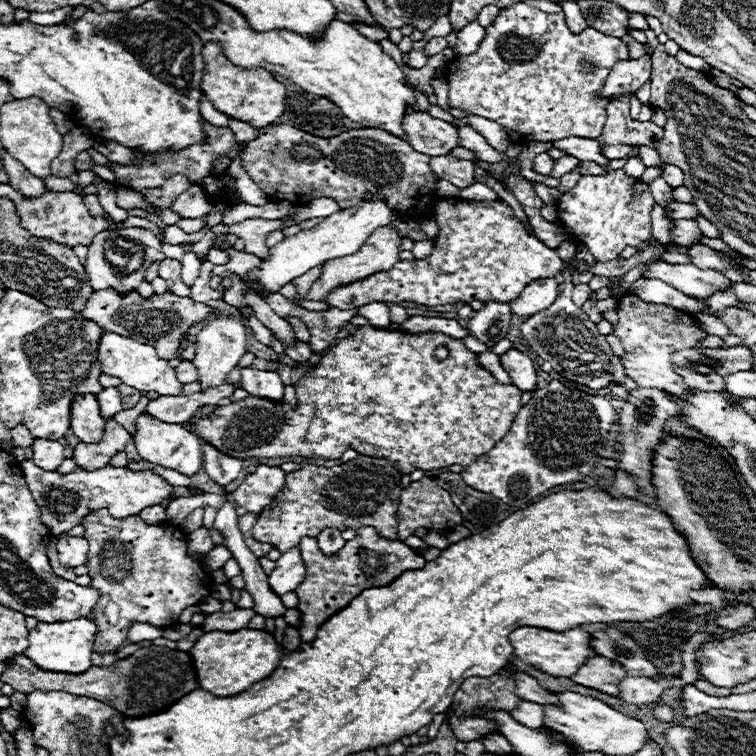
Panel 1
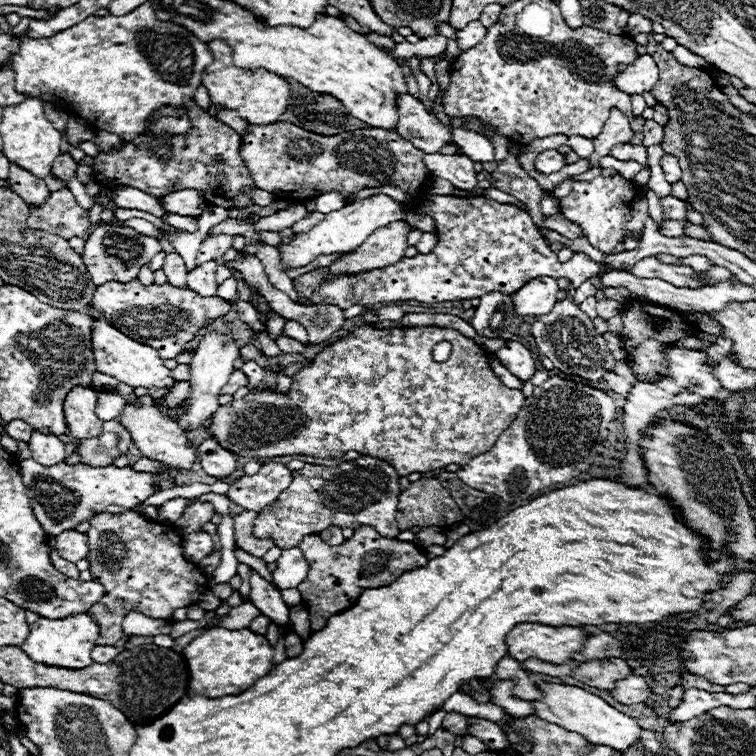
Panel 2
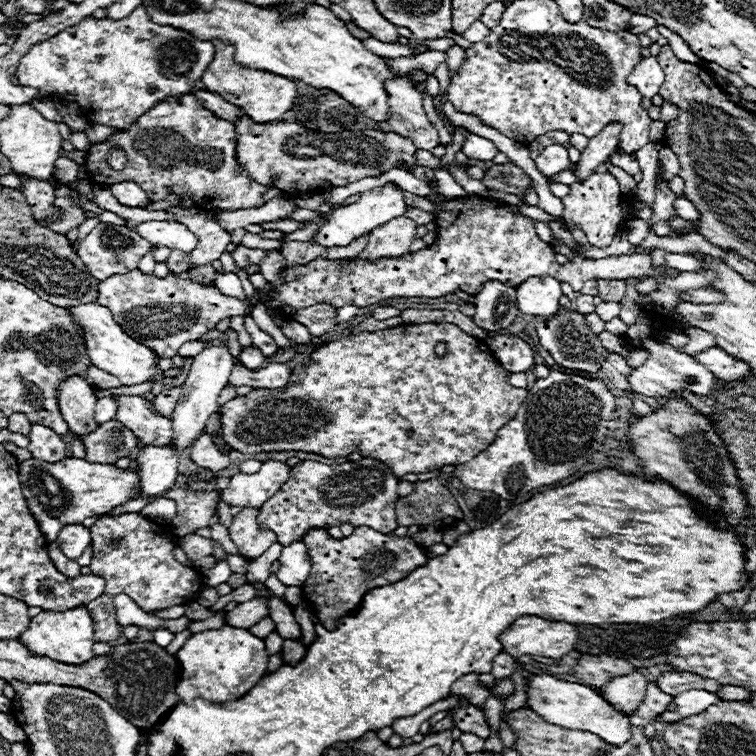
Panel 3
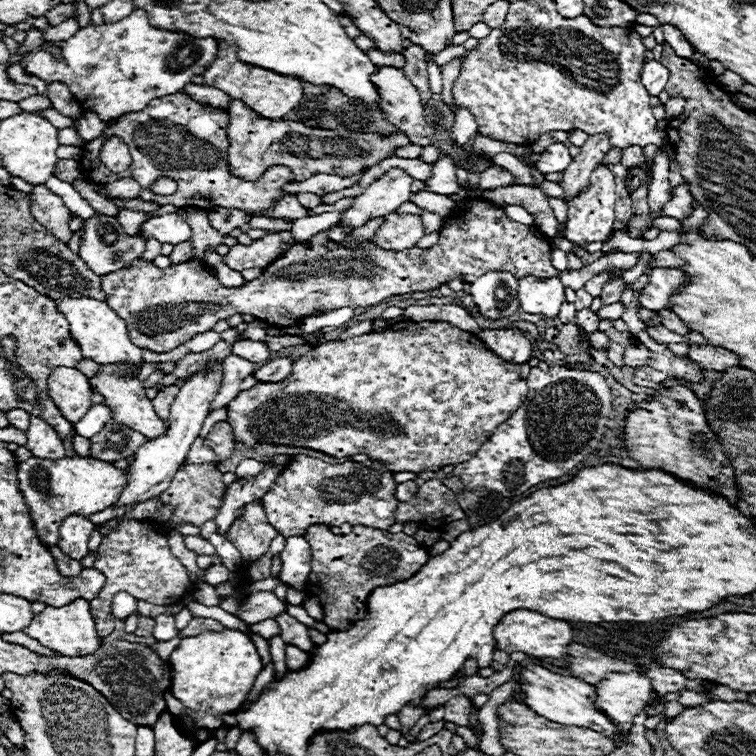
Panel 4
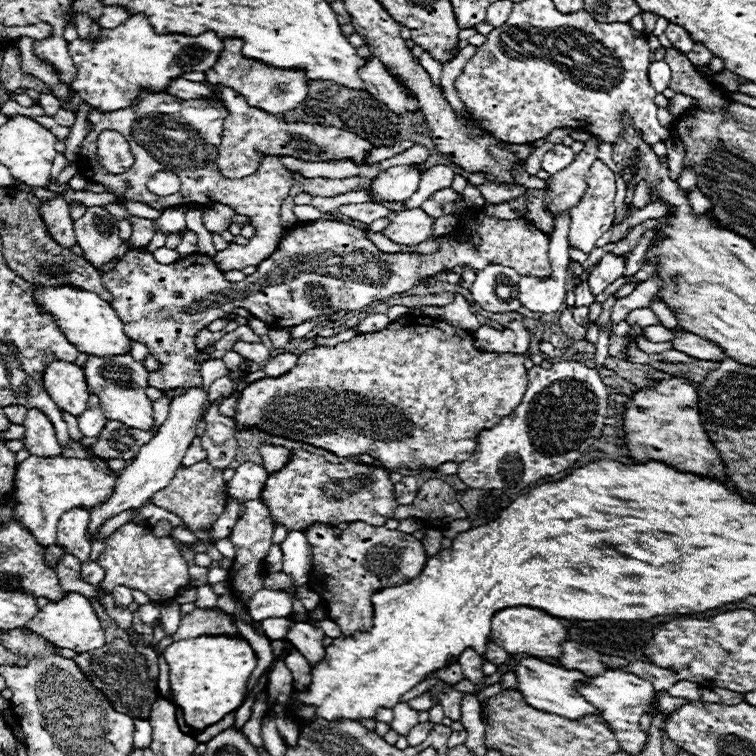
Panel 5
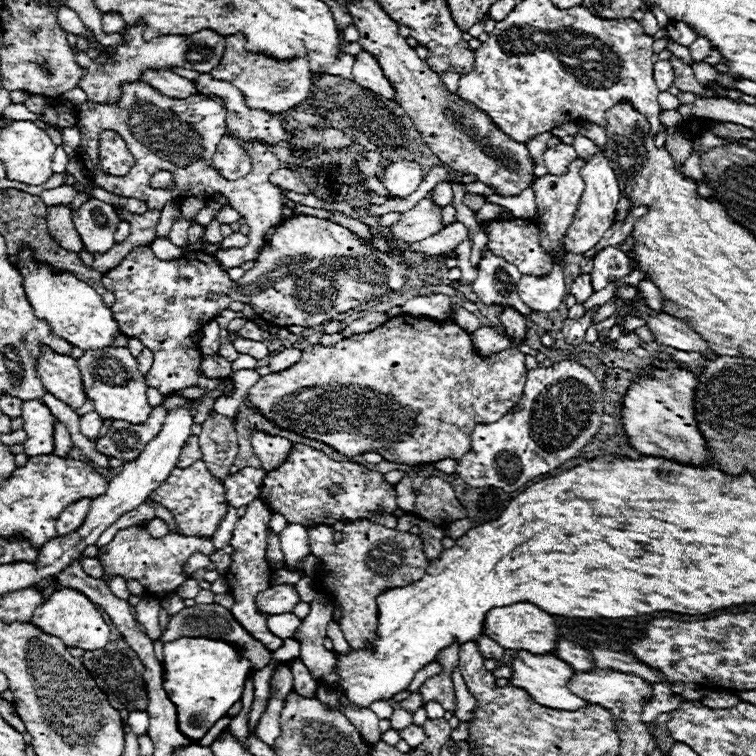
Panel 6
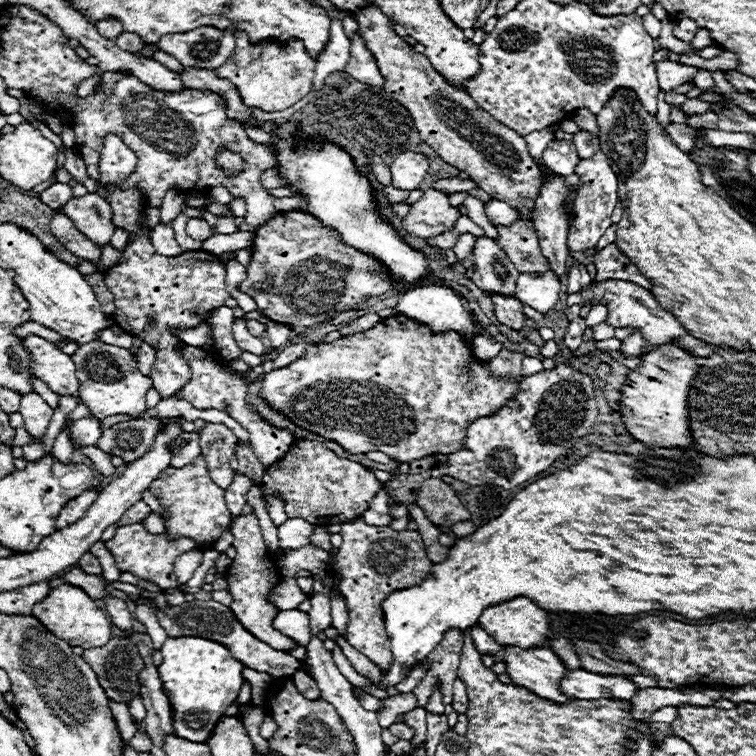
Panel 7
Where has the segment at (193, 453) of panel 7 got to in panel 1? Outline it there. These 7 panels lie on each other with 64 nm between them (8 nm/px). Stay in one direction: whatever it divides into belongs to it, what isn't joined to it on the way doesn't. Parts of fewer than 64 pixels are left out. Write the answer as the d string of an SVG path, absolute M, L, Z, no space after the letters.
M208 442L202 446L202 458L204 458L206 474L214 482L218 482L220 486L226 486L228 482L232 482L240 474L240 470L242 470L242 460L222 454L220 450L216 450Z

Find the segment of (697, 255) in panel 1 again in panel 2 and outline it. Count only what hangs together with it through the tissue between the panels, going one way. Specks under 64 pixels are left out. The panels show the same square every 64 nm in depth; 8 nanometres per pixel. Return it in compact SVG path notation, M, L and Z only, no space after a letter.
M688 256L688 258L682 258L682 264L690 266L694 272L706 272L712 266L712 262L706 256Z

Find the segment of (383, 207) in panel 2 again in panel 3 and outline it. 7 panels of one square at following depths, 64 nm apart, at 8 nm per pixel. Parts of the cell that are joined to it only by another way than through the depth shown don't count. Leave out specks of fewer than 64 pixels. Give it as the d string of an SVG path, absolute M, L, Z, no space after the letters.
M394 182L386 184L386 186L378 186L378 188L372 188L368 192L362 192L360 200L350 204L350 206L344 206L344 208L338 208L334 214L326 216L328 222L318 230L318 234L314 236L312 242L318 242L322 246L346 246L350 244L350 240L354 240L356 236L362 236L366 232L370 232L372 228L396 218L396 216L404 216L404 210L406 210L406 202L404 202L404 188L396 188Z

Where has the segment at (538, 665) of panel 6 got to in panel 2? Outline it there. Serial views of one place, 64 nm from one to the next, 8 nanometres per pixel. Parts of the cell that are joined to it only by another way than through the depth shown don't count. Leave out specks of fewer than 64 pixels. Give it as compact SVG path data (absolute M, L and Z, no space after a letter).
M538 682L536 688L544 694L540 700L532 700L532 706L536 710L536 716L540 716L546 722L552 722L564 730L572 730L578 734L584 734L588 742L596 746L610 746L614 750L626 750L640 738L640 726L634 718L618 712L614 706L604 702L600 696L590 694L578 686L570 684L552 684L552 682Z

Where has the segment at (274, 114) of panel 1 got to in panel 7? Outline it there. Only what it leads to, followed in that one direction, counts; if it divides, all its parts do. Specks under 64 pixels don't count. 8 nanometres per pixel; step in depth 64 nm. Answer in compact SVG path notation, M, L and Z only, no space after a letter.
M236 30L234 38L236 48L226 60L226 64L216 68L216 76L230 80L240 92L246 106L260 108L266 112L286 110L312 90L316 60L308 56L300 38L290 38L284 44L276 40L262 40L252 44L244 30Z

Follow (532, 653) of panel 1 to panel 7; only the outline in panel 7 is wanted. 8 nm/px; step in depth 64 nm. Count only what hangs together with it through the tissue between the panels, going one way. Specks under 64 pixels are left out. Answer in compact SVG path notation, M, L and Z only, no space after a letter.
M518 596L512 598L508 602L502 604L494 604L488 606L480 618L478 618L478 626L488 630L488 634L492 634L492 638L496 638L496 642L500 646L520 646L520 648L532 648L532 646L540 646L540 644L548 644L550 638L550 624L548 624L548 614L538 608L532 600Z

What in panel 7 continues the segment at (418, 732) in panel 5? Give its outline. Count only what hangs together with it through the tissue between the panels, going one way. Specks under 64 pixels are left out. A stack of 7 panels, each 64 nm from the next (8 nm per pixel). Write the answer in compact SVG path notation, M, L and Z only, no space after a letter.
M394 722L394 724L390 724L388 726L388 730L398 738L398 740L408 740L411 741L414 738L414 730L412 728L408 728L406 724L400 722Z

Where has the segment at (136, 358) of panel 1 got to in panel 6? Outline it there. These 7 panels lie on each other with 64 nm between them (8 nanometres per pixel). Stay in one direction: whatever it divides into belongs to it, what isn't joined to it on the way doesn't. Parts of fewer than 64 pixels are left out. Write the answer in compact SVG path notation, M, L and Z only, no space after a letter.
M24 248L18 258L20 258L18 270L22 274L22 286L26 290L28 302L32 304L36 318L46 320L48 328L54 334L58 334L60 338L72 342L72 346L78 346L82 350L112 346L110 340L122 334L112 312L108 310L108 306L102 304L102 298L96 294L92 286L84 284L68 270L60 272L50 264L36 262L32 256L32 248Z

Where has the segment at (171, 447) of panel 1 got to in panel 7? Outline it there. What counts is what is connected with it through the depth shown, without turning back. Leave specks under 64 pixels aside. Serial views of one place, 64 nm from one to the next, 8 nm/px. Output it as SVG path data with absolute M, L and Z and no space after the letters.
M98 340L78 346L78 350L70 358L76 364L76 376L80 380L78 386L80 402L90 410L92 416L102 420L112 414L138 416L140 412L146 410L146 392L152 388L152 378L144 376L138 370L128 350Z

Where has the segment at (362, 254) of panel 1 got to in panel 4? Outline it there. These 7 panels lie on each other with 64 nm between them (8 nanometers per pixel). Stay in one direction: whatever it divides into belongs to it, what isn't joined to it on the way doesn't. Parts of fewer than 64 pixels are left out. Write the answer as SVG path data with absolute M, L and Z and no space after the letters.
M390 214L384 226L372 236L372 242L384 250L404 250L416 246L424 236L422 218L416 214Z

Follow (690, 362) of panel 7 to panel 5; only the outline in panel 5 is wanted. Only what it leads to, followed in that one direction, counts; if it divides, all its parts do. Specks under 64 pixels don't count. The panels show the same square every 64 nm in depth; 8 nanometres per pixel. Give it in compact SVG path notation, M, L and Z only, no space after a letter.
M678 376L658 380L652 388L636 390L628 398L624 410L624 432L630 458L640 462L660 460L668 462L668 466L676 466L676 470L692 470L704 476L714 474L726 482L728 476L720 462L720 454L708 440L708 434L704 434L704 426L700 426L696 402L696 388L686 378Z

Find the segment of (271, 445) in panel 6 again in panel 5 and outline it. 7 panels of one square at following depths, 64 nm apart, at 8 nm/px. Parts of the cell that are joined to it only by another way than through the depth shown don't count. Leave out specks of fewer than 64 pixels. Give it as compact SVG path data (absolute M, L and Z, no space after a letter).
M262 444L258 448L262 460L264 460L264 468L268 474L280 470L280 466L284 466L284 462L288 462L290 458L290 450L284 446L270 446L270 444Z

